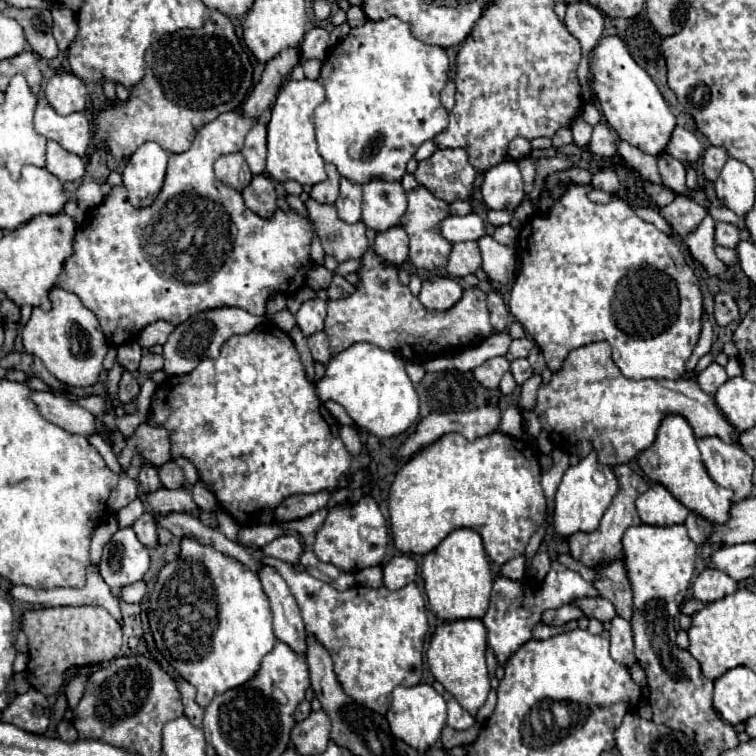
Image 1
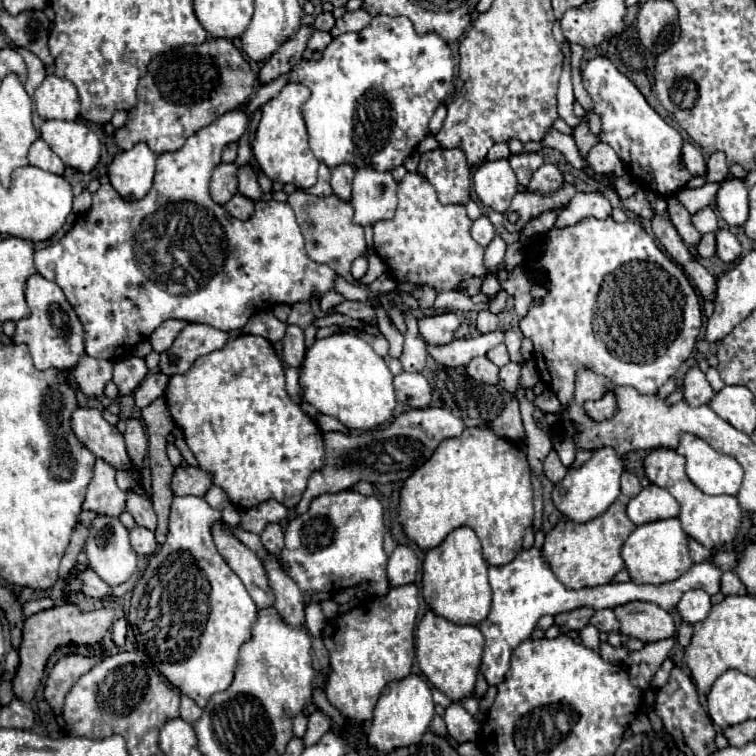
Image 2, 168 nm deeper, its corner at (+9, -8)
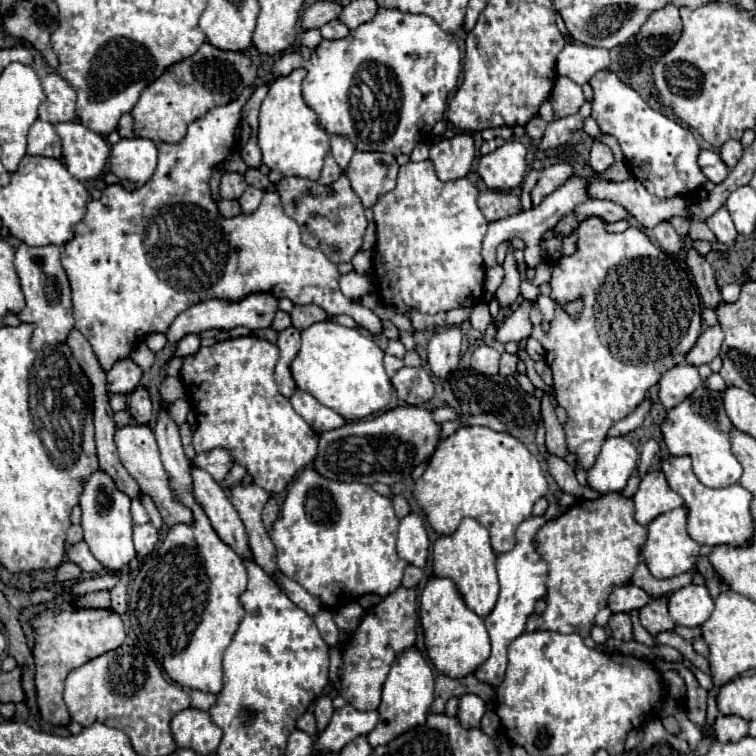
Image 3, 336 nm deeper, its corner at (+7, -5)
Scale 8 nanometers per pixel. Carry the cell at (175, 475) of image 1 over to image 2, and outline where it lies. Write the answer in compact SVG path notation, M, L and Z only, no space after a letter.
M179 466L171 478L171 492L175 496L205 496L211 488L211 476L199 468Z

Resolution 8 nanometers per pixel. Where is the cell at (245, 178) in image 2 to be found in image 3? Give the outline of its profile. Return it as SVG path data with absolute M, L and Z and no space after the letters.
M247 187L247 191L241 195L239 199L239 205L241 205L241 213L243 215L249 215L253 213L259 203L261 203L261 197L263 197L263 191L261 189L255 189L255 187Z

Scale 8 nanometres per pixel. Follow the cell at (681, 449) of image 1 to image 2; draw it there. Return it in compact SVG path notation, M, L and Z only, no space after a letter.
M655 448L651 454L645 456L643 468L645 468L645 476L649 478L649 482L653 482L661 488L667 488L671 492L671 496L679 502L679 506L681 506L679 522L691 538L695 538L697 542L701 542L709 550L719 548L725 542L731 542L735 538L737 528L741 524L741 506L739 506L737 498L735 496L709 496L709 494L703 494L689 480L687 472L685 472L685 458L681 454L677 454L671 448Z

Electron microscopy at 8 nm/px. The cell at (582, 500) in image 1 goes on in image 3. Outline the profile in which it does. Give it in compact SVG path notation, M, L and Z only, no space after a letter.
M609 437L603 443L595 465L587 471L589 487L603 495L623 491L637 465L637 459L639 453L627 437Z

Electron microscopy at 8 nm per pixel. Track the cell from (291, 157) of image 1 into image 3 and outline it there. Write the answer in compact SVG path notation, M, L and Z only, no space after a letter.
M295 69L271 83L259 111L257 143L263 155L263 163L269 169L279 171L283 177L319 179L323 159L329 153L329 133L319 125L317 113L301 97L301 81L305 75L305 69Z

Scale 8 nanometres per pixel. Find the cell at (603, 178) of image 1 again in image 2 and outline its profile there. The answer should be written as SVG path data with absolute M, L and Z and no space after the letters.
M577 192L565 212L557 218L555 226L577 224L583 218L607 218L611 214L611 204L601 192Z

